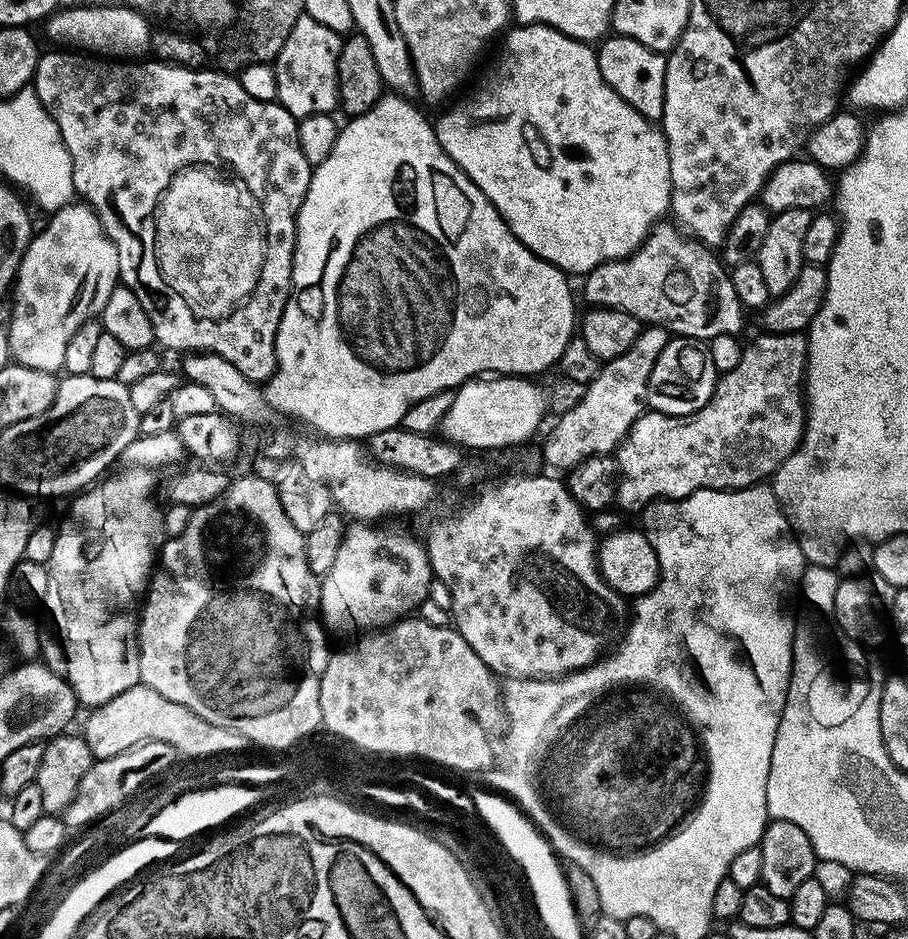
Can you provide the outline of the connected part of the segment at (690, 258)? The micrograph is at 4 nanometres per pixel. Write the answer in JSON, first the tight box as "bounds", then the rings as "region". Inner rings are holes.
{"bounds":[583,223,746,342],"region":[[[667,223],[653,224],[648,236],[630,255],[623,256],[621,260],[600,264],[587,272],[583,277],[585,305],[626,310],[626,314],[634,314],[634,318],[638,318],[641,325],[667,328],[669,333],[689,336],[695,340],[707,342],[718,334],[740,336],[743,333],[746,309],[738,294],[734,294],[734,282],[729,269],[713,249],[685,234],[675,223]]]}

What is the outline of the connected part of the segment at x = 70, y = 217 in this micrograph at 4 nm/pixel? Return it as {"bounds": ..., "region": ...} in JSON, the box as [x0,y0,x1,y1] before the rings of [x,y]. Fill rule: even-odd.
{"bounds":[6,203,120,374],"region":[[[88,203],[67,204],[51,213],[47,219],[48,225],[33,235],[28,249],[24,251],[24,257],[20,259],[20,269],[14,281],[14,295],[11,297],[12,321],[7,321],[6,327],[8,350],[15,363],[56,374],[64,367],[66,346],[70,338],[74,338],[74,330],[78,330],[78,326],[88,320],[97,319],[106,302],[110,302],[110,294],[118,287],[120,267],[118,250],[114,242],[110,242],[102,222]]]}

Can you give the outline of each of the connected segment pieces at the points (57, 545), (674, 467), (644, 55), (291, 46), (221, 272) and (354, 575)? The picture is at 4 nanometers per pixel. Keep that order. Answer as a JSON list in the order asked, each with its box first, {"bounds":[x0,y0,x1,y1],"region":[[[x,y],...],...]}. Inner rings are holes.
[{"bounds":[42,468,166,709],"region":[[[124,468],[120,470],[117,476],[101,479],[95,486],[81,491],[79,495],[71,501],[72,509],[68,512],[68,517],[56,528],[56,541],[54,542],[54,554],[50,554],[48,566],[48,577],[50,582],[46,586],[46,598],[42,602],[42,608],[48,611],[48,624],[52,629],[48,636],[42,640],[42,660],[48,667],[53,668],[66,683],[74,690],[77,701],[81,705],[88,704],[89,709],[100,708],[110,698],[130,690],[134,685],[141,683],[140,678],[140,638],[138,635],[138,608],[132,603],[139,601],[145,595],[146,589],[150,583],[150,577],[154,571],[154,565],[158,560],[158,553],[166,539],[164,533],[164,522],[162,519],[162,508],[156,505],[156,500],[152,497],[152,491],[156,484],[151,480],[150,475],[141,474],[137,469]]]},{"bounds":[614,332,808,513],"region":[[[764,332],[757,340],[744,344],[742,362],[717,379],[714,394],[702,410],[690,417],[645,411],[614,453],[618,473],[615,503],[621,504],[619,507],[627,513],[635,508],[647,509],[654,500],[681,500],[703,488],[751,488],[775,476],[780,464],[794,454],[804,436],[804,370],[807,367],[808,338],[804,332]]]},{"bounds":[598,34,665,121],"region":[[[615,34],[609,35],[600,46],[601,48],[598,48],[598,66],[602,70],[602,78],[606,78],[608,85],[627,104],[634,106],[634,110],[638,110],[638,114],[642,114],[647,120],[659,121],[664,114],[665,57],[654,49],[646,47],[642,42],[635,41],[634,38]]]},{"bounds":[274,14,342,118],"region":[[[307,14],[294,22],[294,30],[290,30],[290,38],[284,40],[280,53],[274,61],[274,96],[290,115],[303,118],[317,116],[323,112],[332,114],[340,103],[338,94],[338,54],[342,43],[341,33],[330,30],[330,26],[322,26],[322,22],[314,22]]]},{"bounds":[160,172,265,316],"region":[[[192,172],[178,178],[168,192],[160,214],[160,254],[168,278],[184,296],[210,314],[228,316],[252,292],[265,260],[262,220],[256,202],[240,184],[232,184],[230,188],[208,174]]]},{"bounds":[320,522,434,634],"region":[[[372,522],[353,523],[344,533],[342,546],[338,546],[338,558],[334,558],[334,566],[330,566],[330,570],[322,577],[320,618],[329,633],[367,634],[373,630],[387,628],[397,620],[415,613],[423,600],[428,599],[428,583],[434,577],[427,547],[421,541],[419,544],[408,532],[380,527],[384,526],[377,526]]]}]

